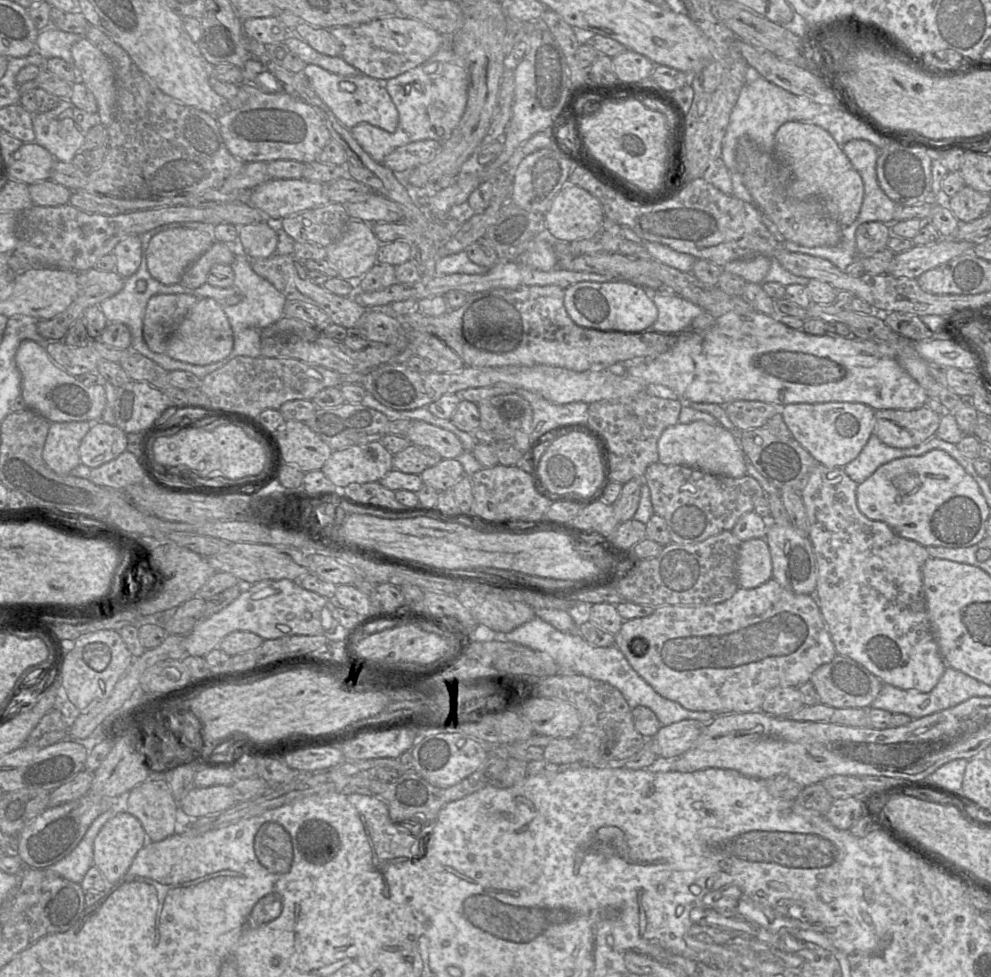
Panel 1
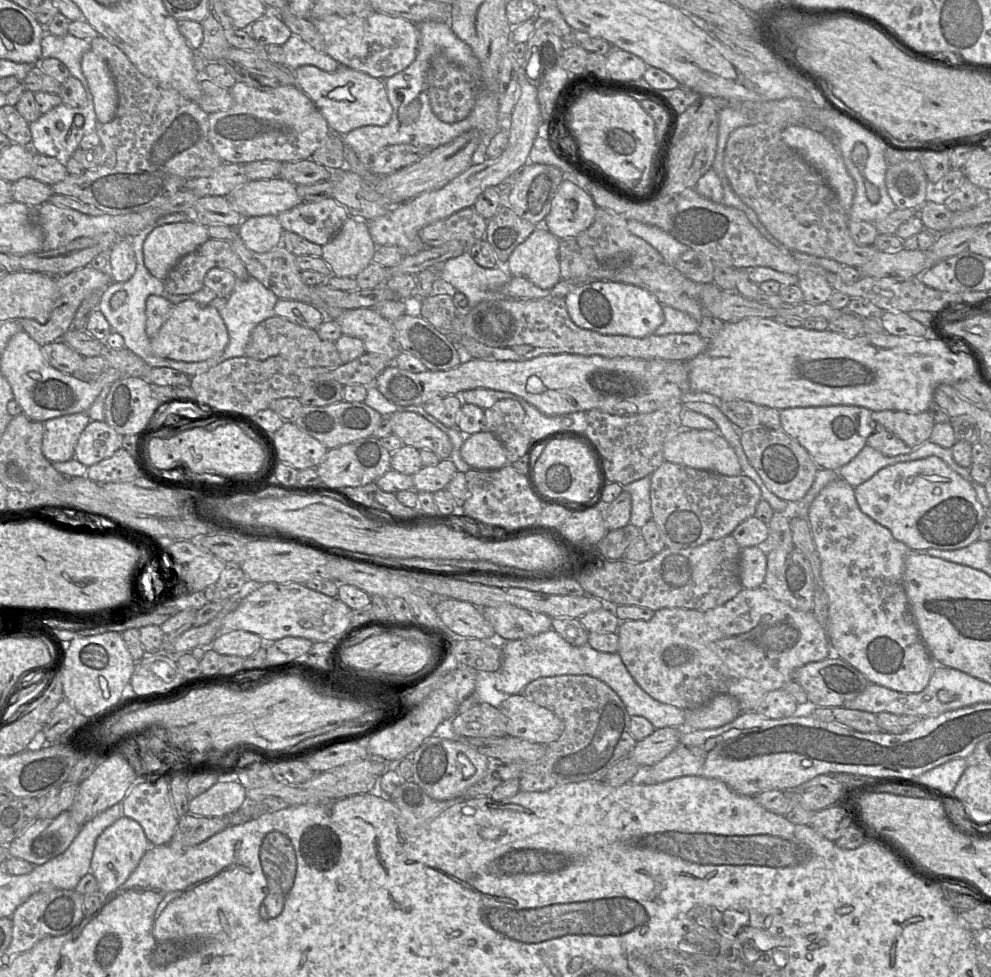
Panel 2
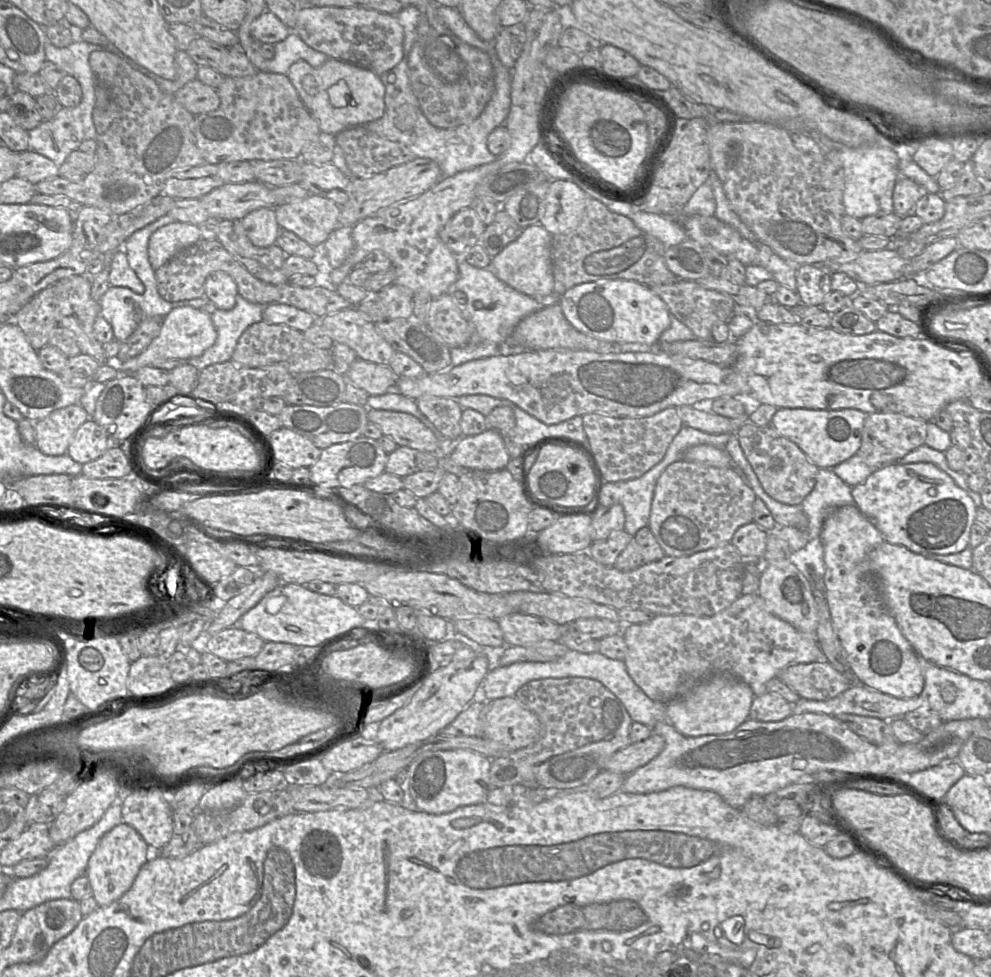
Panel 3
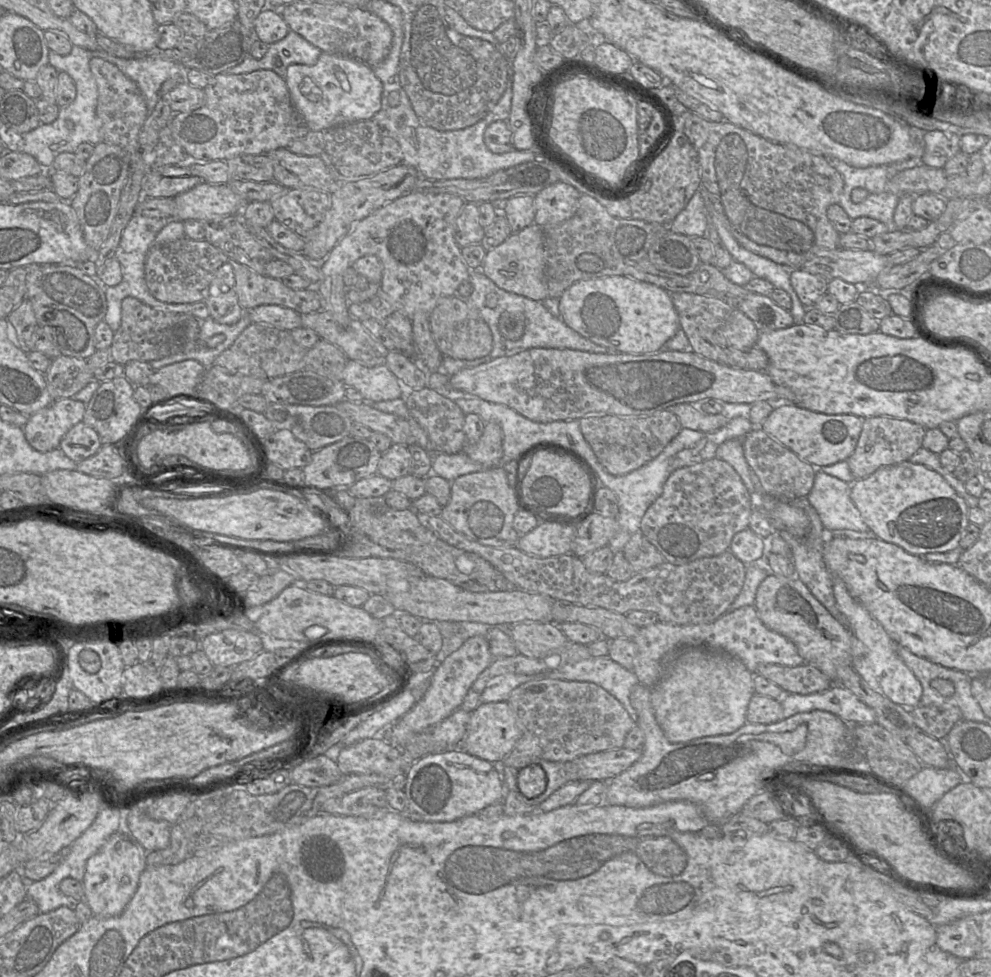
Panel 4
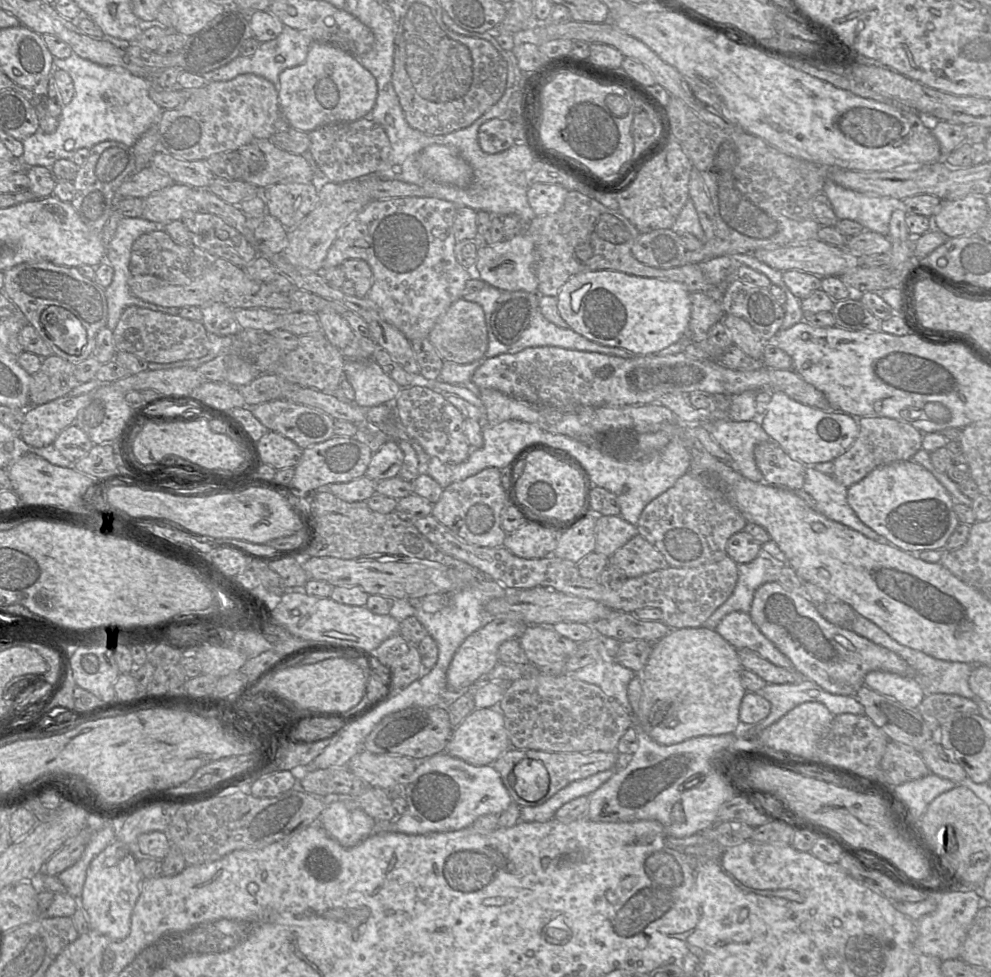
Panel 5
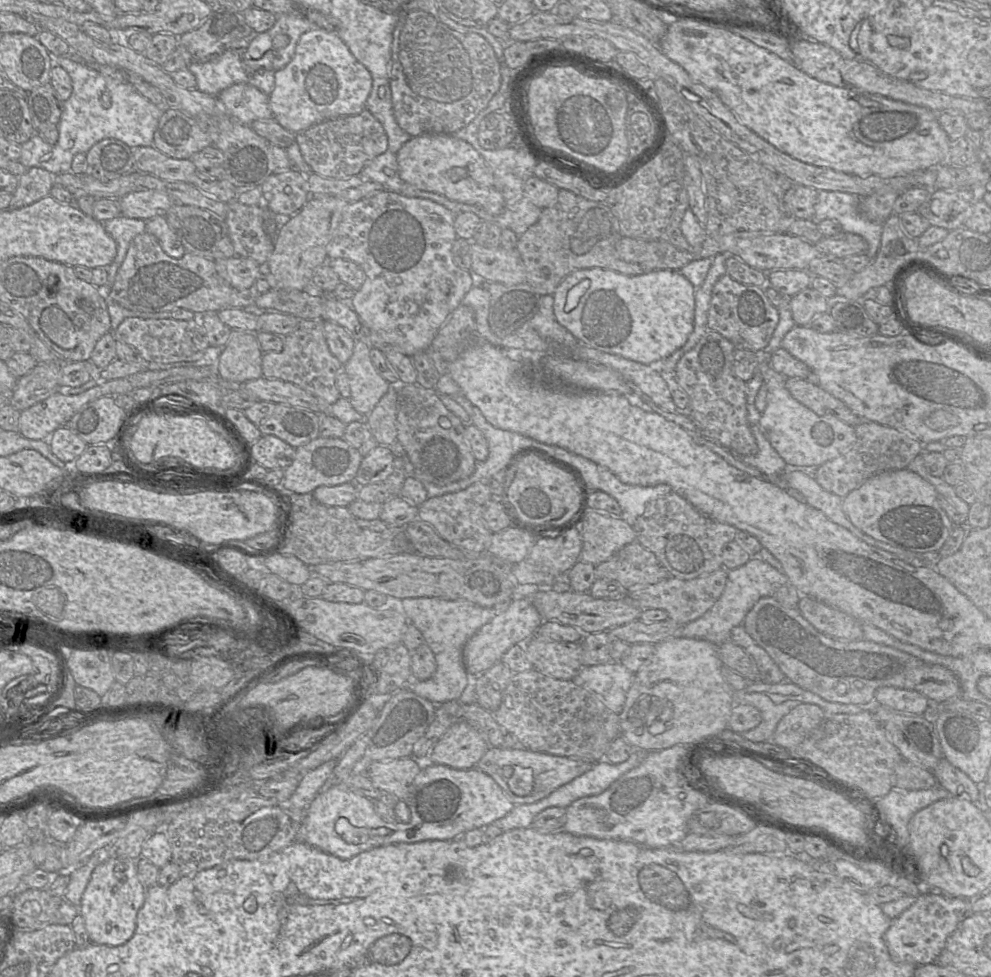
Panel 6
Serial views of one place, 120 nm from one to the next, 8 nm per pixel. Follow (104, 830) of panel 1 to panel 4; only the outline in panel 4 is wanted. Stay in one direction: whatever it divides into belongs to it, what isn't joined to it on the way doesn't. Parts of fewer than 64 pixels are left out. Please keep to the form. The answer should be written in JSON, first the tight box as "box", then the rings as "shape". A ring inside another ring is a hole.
{"box":[82,827,146,917],"shape":[[[122,827],[111,834],[102,847],[88,858],[82,883],[84,900],[91,908],[93,916],[112,917],[124,911],[137,890],[141,873],[146,868],[146,854],[141,844]]]}

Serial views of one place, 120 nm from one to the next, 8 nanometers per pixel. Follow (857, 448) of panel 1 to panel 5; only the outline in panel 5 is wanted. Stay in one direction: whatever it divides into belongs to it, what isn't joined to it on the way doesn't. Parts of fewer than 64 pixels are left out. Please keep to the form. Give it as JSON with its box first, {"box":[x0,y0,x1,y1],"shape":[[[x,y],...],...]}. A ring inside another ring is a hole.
{"box":[759,392,859,466],"shape":[[[772,392],[765,414],[759,424],[771,441],[777,443],[792,459],[806,466],[832,462],[844,454],[859,433],[859,421],[840,411],[825,412],[798,403],[782,392]]]}

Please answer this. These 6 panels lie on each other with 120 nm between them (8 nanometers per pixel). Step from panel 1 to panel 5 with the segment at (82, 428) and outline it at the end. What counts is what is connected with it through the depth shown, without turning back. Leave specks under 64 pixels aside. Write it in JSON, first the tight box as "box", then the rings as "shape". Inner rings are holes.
{"box":[19,394,90,448],"shape":[[[89,394],[63,396],[45,404],[29,406],[19,432],[31,447],[43,448],[54,443],[58,435],[74,424],[79,411],[90,399]]]}

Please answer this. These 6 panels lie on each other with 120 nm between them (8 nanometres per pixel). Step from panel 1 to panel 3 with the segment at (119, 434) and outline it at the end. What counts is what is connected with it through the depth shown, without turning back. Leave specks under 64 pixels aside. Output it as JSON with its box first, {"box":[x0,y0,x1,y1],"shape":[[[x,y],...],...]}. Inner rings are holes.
{"box":[67,419,110,465],"shape":[[[88,419],[75,432],[67,454],[83,465],[102,456],[110,445],[106,431],[93,419]]]}

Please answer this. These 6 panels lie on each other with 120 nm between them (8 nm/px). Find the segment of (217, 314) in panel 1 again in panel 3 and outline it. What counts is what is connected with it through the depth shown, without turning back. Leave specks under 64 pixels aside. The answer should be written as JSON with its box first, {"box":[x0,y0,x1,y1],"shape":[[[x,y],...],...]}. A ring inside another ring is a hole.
{"box":[117,306,217,373],"shape":[[[184,306],[172,309],[161,322],[159,334],[140,354],[117,364],[121,373],[134,373],[138,369],[149,366],[157,360],[186,359],[200,356],[210,348],[217,339],[217,331],[213,325],[211,314],[200,309]]]}

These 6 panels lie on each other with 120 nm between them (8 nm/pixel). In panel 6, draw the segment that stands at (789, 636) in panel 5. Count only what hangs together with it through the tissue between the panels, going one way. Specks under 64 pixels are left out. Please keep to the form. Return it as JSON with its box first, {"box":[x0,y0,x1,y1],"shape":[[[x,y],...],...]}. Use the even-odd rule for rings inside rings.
{"box":[742,596,961,704],"shape":[[[773,596],[760,598],[747,613],[742,625],[755,643],[774,660],[786,680],[830,702],[866,704],[874,699],[875,692],[880,687],[914,690],[926,696],[930,702],[943,702],[953,697],[961,697],[959,681],[949,669],[924,662],[908,653],[873,641],[844,641],[829,637],[814,628],[797,607],[786,607]]]}

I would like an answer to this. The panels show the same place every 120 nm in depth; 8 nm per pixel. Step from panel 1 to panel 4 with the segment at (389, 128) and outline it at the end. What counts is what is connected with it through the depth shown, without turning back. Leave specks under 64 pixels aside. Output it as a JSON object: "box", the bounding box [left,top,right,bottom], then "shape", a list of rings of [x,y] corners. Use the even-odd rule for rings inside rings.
{"box":[284,52,383,131],"shape":[[[322,52],[312,66],[291,64],[284,78],[291,100],[310,131],[370,120],[381,109],[383,86],[373,68],[358,60]]]}

